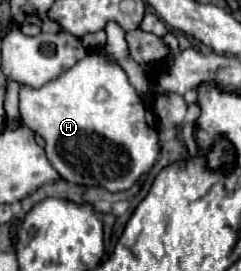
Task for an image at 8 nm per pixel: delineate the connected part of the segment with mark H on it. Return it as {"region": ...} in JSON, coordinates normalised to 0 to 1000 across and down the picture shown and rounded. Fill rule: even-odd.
{"region":[[[373,192],[373,199],[357,199],[357,207],[349,207],[340,221],[324,221],[282,266],[249,273],[232,295],[183,310],[174,325],[124,325],[124,317],[100,317],[100,310],[91,310],[75,362],[83,362],[83,435],[91,435],[91,458],[116,465],[116,472],[133,472],[149,494],[166,494],[166,502],[183,509],[183,524],[191,524],[191,576],[199,576],[207,605],[232,620],[232,635],[241,635],[274,672],[332,679],[332,686],[423,686],[423,694],[440,694],[440,701],[456,701],[456,708],[506,708],[506,701],[531,701],[556,672],[573,672],[573,664],[639,613],[639,598],[647,598],[656,576],[664,576],[656,487],[639,487],[639,472],[647,472],[647,428],[639,428],[639,413],[631,413],[631,406],[589,376],[589,362],[564,347],[564,332],[548,325],[548,310],[539,310],[539,295],[531,295],[531,273],[515,266],[515,251],[506,251],[481,221],[465,221],[456,207],[440,207],[440,199],[415,199],[415,192]]]}

